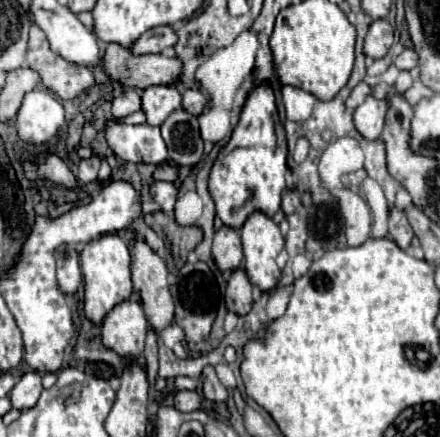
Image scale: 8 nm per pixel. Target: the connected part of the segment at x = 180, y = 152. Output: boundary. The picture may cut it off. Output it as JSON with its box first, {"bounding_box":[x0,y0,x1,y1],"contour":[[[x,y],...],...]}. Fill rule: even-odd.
{"bounding_box":[160,107,204,167],"contour":[[[178,107],[172,115],[168,115],[160,129],[168,147],[168,159],[172,159],[178,167],[194,167],[202,159],[204,143],[194,115]]]}

